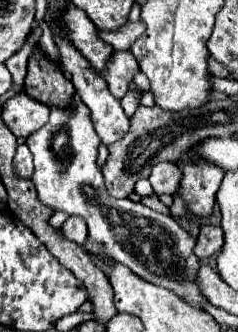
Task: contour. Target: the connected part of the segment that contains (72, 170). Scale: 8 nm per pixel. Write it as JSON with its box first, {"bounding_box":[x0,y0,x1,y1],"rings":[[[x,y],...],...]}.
{"bounding_box":[26,97,206,309],"rings":[[[74,97],[74,109],[52,107],[50,121],[26,141],[34,155],[34,185],[38,199],[52,211],[82,217],[88,225],[88,239],[98,243],[106,255],[130,267],[138,277],[158,287],[170,289],[196,309],[204,309],[206,297],[194,281],[200,259],[194,255],[196,239],[182,229],[170,215],[158,213],[142,201],[116,199],[106,193],[104,177],[96,165],[100,139],[94,131],[90,111]]]}

